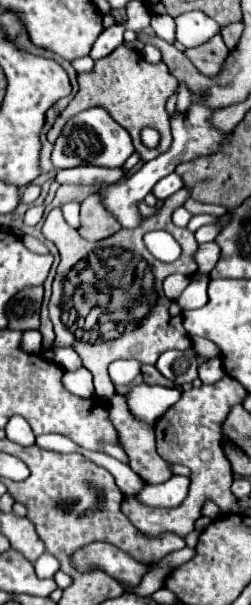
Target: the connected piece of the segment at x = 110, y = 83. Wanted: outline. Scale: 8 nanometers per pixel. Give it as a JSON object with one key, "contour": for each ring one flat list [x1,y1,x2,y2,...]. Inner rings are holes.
{"contour":[[120,45,118,49,114,49,110,55,106,55,104,59,94,61,94,69,90,73,78,73,78,93,76,97,70,101,70,105,58,115,58,119,54,121,52,129,48,131,48,141,54,143,56,137,60,135,62,127,66,125,66,121,90,107,102,105,110,111,112,119,116,123,120,123,132,137,136,151,140,153,142,161,150,161,154,157,158,157,160,153,164,153,170,143,172,143,172,135,170,135,170,117,164,109,166,99,176,91,178,83,176,79,170,75,169,69,166,64,161,61,158,64,150,64,144,61,144,57,138,51,126,49,124,45],[144,127,152,127,160,133,160,143,158,147,150,149,142,143,140,139,140,131]]}

